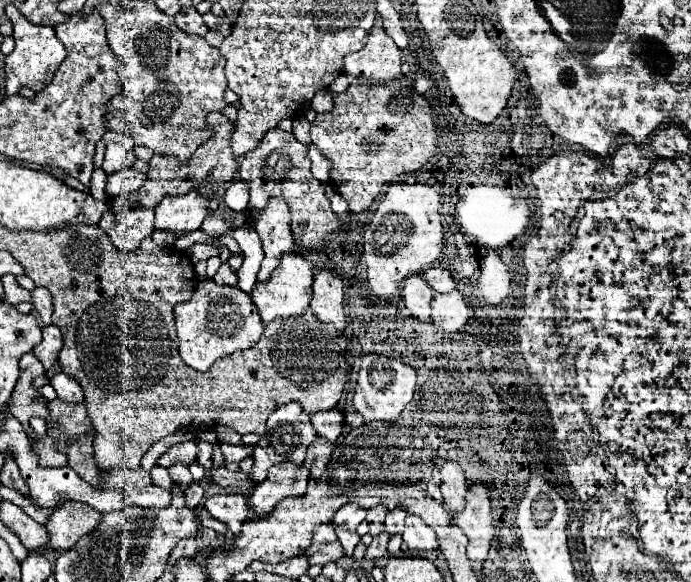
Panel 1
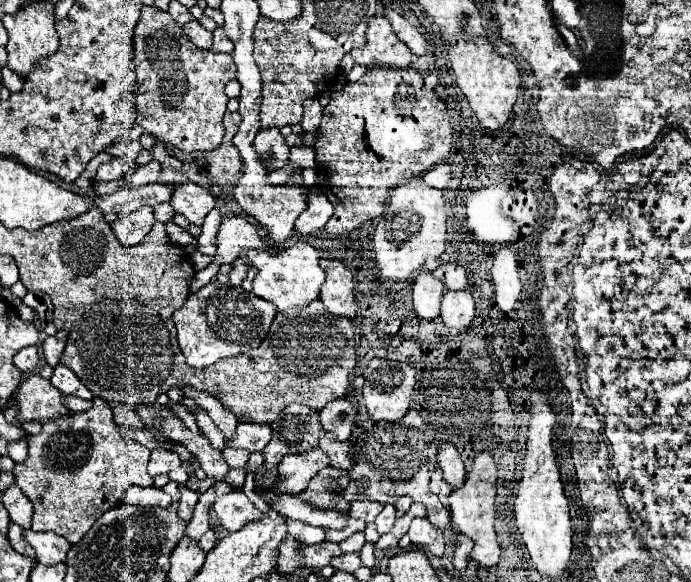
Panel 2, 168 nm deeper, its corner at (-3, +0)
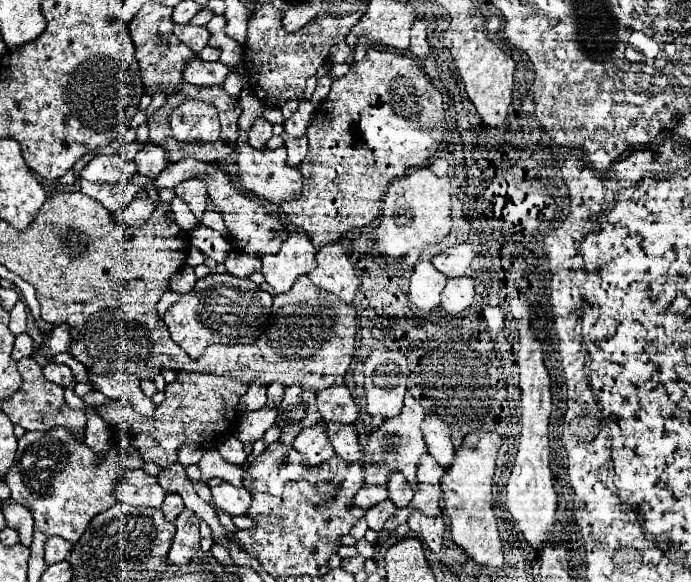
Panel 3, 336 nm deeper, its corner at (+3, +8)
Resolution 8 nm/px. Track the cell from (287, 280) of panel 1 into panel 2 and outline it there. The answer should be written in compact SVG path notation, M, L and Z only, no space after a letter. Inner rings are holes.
M296 242L290 248L284 248L280 254L272 256L264 250L244 250L240 256L258 268L254 278L254 294L276 304L278 310L286 310L290 306L308 306L318 298L320 286L324 282L324 270L318 266L318 252L308 242Z

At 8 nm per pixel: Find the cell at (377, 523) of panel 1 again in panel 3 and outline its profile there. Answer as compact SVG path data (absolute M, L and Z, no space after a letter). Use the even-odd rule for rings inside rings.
M384 500L384 502L376 504L376 506L372 506L372 508L366 512L364 518L366 518L366 522L368 522L368 526L370 526L372 530L380 532L382 526L384 526L384 522L386 522L394 512L396 512L396 506L394 506L390 500Z

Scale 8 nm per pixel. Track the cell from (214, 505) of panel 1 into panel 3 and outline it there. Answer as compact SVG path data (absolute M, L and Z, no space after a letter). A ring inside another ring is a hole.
M228 482L214 486L212 488L212 498L218 510L230 514L230 516L240 516L246 514L250 508L250 492L244 488L236 488Z

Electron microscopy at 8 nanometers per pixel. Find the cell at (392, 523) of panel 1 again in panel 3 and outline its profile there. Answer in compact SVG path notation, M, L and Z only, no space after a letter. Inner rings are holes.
M400 472L392 474L392 478L388 480L388 498L396 504L396 508L408 506L412 496L414 496L414 492L412 492L410 484L406 482L406 478Z

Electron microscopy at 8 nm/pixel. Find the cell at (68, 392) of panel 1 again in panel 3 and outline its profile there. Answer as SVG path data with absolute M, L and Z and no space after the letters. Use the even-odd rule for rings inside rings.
M54 362L44 366L44 376L46 376L46 380L56 382L62 388L70 386L72 380L74 380L74 374L72 374L72 370L66 364L54 364Z

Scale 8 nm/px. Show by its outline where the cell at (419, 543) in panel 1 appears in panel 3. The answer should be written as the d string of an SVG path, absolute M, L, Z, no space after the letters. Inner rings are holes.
M414 512L410 518L408 518L408 526L410 530L422 538L422 542L432 550L432 552L438 552L440 546L442 546L442 536L444 536L444 530L446 530L446 524L440 516L424 516L420 512Z

